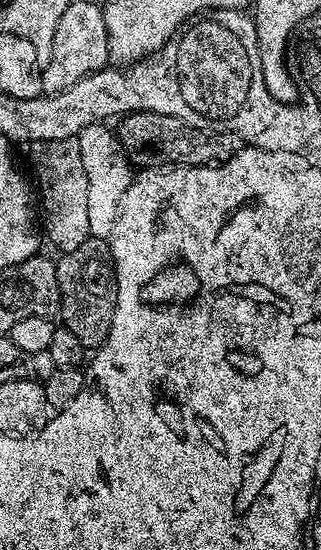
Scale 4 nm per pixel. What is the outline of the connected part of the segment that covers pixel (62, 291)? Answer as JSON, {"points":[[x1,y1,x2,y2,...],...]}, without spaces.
{"points":[[94,240,66,251,62,257,59,266,54,267,57,317,60,327,73,332,73,336,77,336,77,340,83,347,94,348,102,342,109,328,109,320,115,303,115,272,111,270,112,259,108,258,106,249]]}

